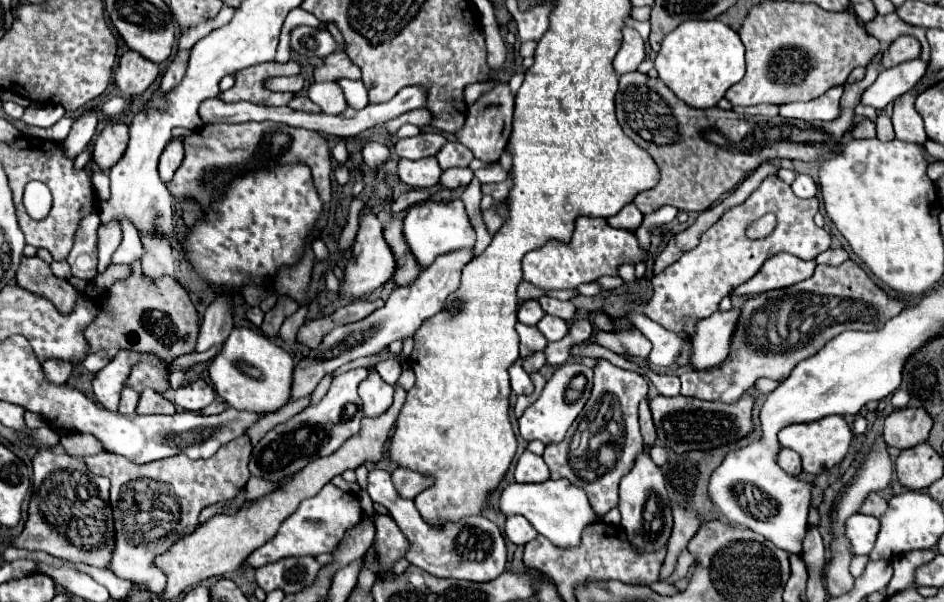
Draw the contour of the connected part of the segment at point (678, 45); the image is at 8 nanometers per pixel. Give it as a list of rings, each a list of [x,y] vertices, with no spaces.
[[[718,19],[686,21],[664,37],[654,67],[678,99],[694,109],[708,109],[744,77],[744,45],[738,33]]]

